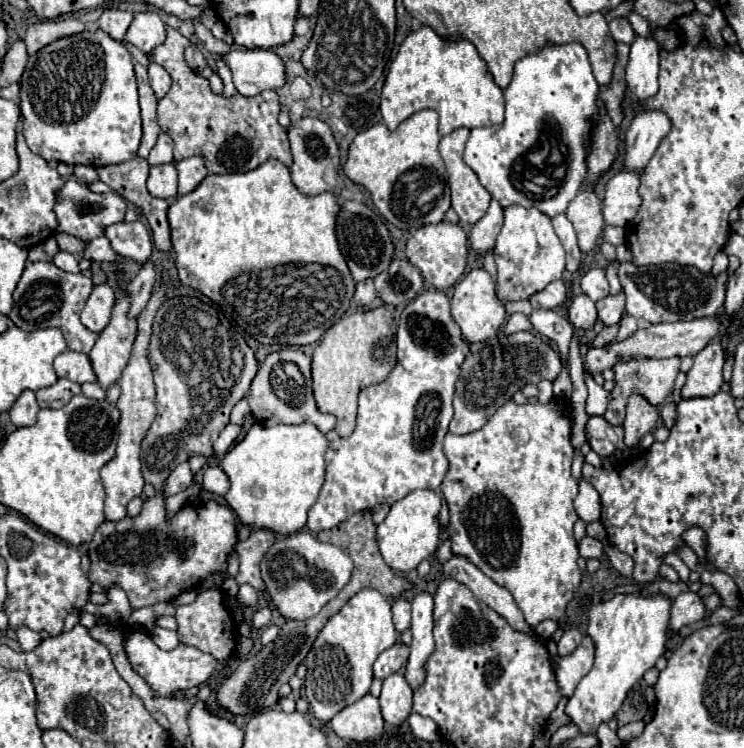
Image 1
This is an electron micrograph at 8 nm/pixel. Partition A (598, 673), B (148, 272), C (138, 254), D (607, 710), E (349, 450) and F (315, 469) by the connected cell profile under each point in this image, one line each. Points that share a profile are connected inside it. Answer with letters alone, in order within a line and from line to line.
A D
B
C
E
F

